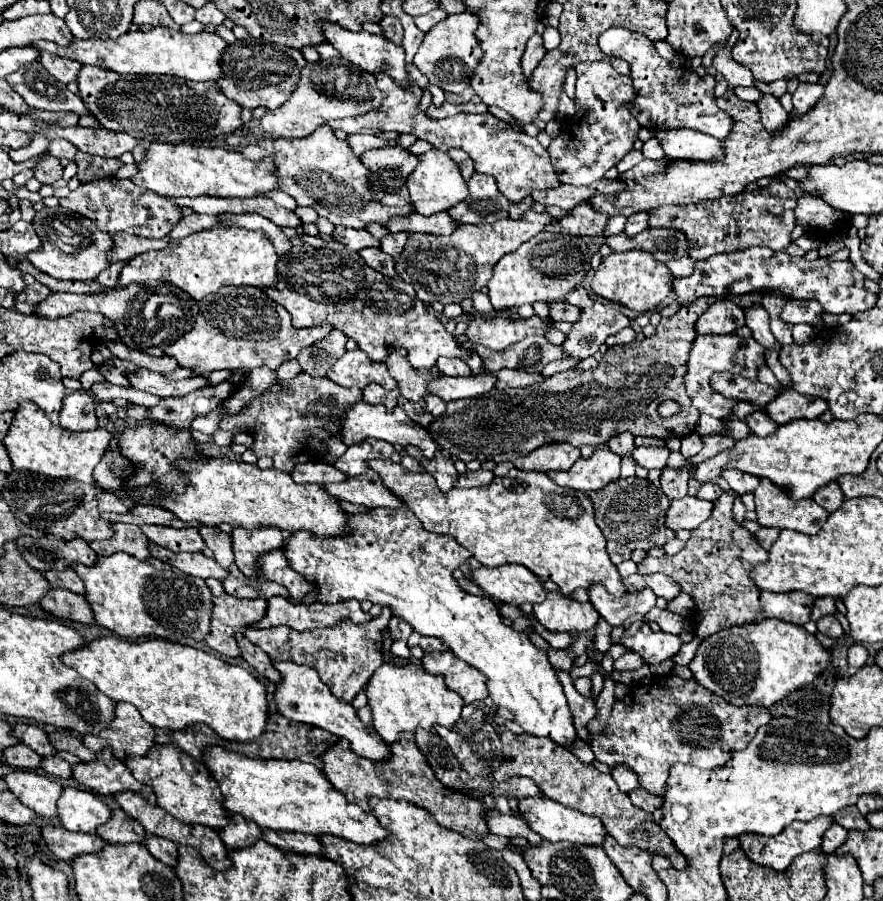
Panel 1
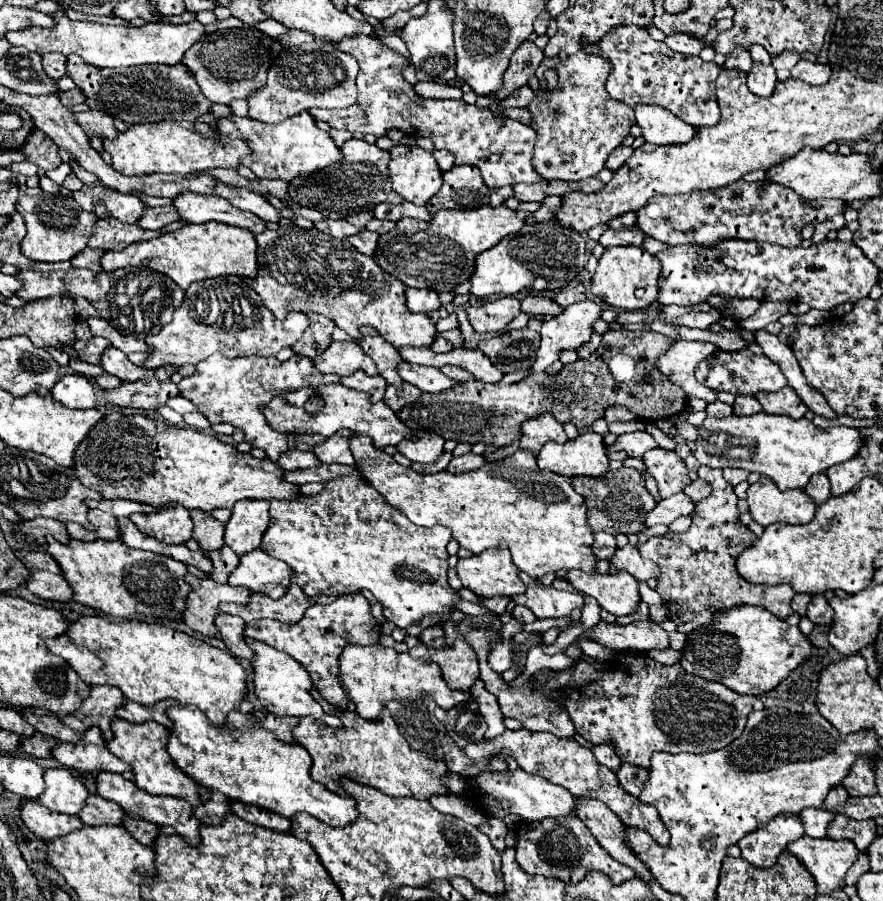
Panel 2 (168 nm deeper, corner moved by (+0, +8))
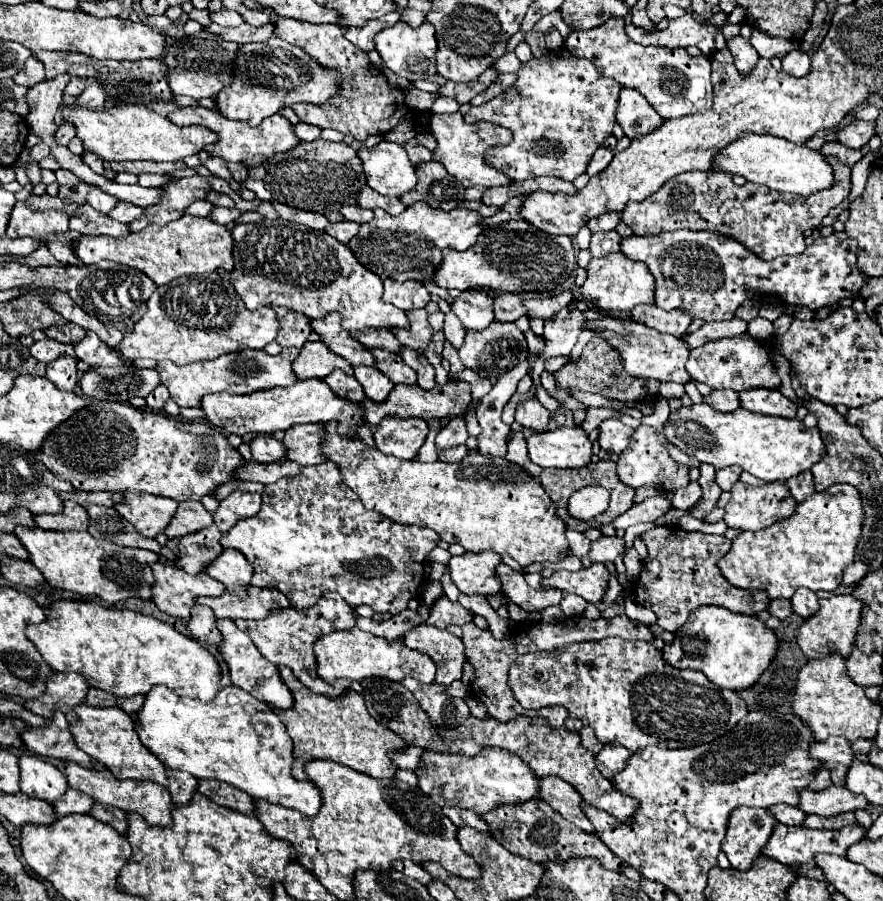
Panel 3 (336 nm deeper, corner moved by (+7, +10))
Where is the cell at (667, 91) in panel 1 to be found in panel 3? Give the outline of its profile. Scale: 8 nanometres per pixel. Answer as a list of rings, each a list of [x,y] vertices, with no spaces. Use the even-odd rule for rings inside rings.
[[[613,17],[601,27],[589,31],[573,31],[565,39],[565,47],[571,55],[589,59],[603,77],[611,77],[621,87],[639,91],[663,119],[705,113],[713,105],[711,61],[705,55],[691,57],[685,49],[643,47],[627,37],[623,19]]]

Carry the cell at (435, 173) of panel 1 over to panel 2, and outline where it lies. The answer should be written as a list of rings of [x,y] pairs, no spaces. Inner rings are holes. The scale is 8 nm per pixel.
[[[416,145],[392,147],[388,171],[392,175],[392,189],[414,205],[426,205],[442,185],[442,171],[432,153]]]

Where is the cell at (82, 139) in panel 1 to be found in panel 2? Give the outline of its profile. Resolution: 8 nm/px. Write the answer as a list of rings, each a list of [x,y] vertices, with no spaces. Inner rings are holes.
[[[86,111],[86,113],[76,113],[74,115],[78,125],[88,133],[88,135],[96,135],[96,137],[114,137],[118,131],[116,127],[112,125],[112,119],[106,115],[106,113],[100,113],[100,111]]]

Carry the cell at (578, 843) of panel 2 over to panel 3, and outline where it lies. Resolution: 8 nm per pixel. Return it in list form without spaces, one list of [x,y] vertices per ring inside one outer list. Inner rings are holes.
[[[543,799],[529,801],[529,805],[509,805],[509,809],[495,809],[493,813],[485,813],[483,819],[489,823],[491,835],[505,849],[533,863],[541,863],[541,865],[547,861],[565,863],[573,857],[593,857],[605,869],[611,871],[623,869],[623,861],[609,847],[605,847],[605,843],[599,841],[595,833],[585,833],[577,829],[573,823],[565,821],[555,809],[551,809],[551,805],[547,805]]]

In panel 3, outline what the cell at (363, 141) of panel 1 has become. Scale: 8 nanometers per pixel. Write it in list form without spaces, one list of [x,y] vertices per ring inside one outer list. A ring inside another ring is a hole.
[[[297,123],[295,125],[295,135],[301,141],[313,141],[313,139],[321,137],[321,129],[315,127],[315,125],[309,125],[309,123]]]

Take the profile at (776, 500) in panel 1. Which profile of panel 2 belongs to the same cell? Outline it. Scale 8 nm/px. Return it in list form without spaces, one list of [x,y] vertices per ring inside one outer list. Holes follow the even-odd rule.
[[[760,477],[746,491],[750,517],[768,527],[772,523],[810,523],[814,519],[816,503],[802,491],[780,491],[772,479]]]

